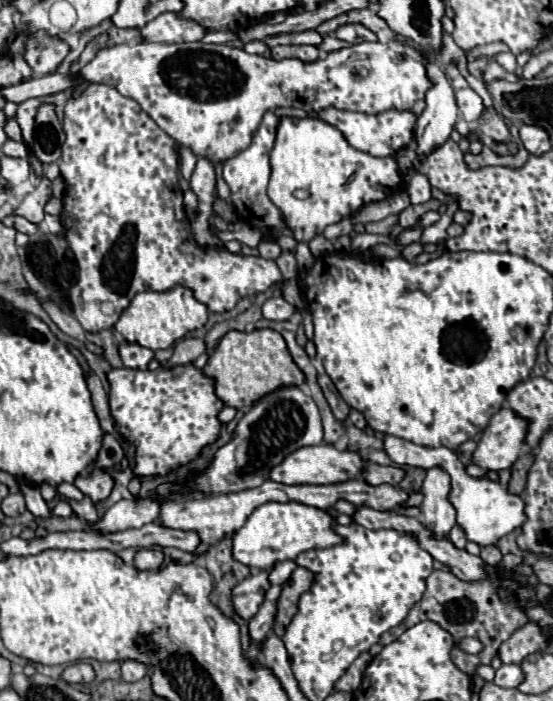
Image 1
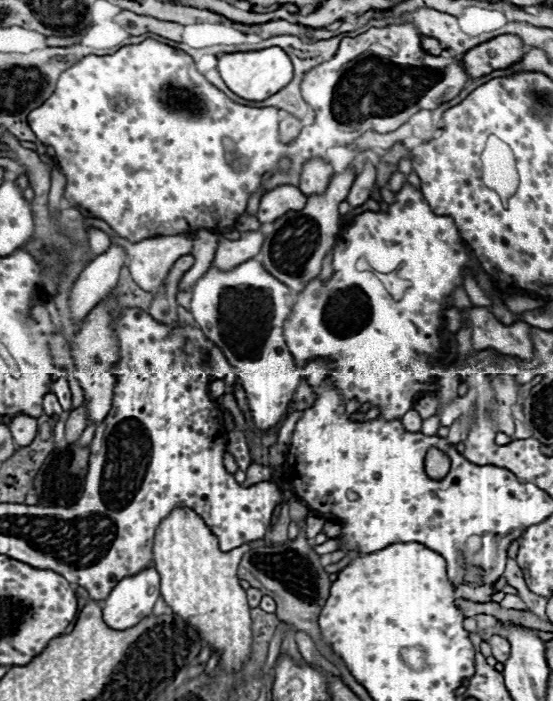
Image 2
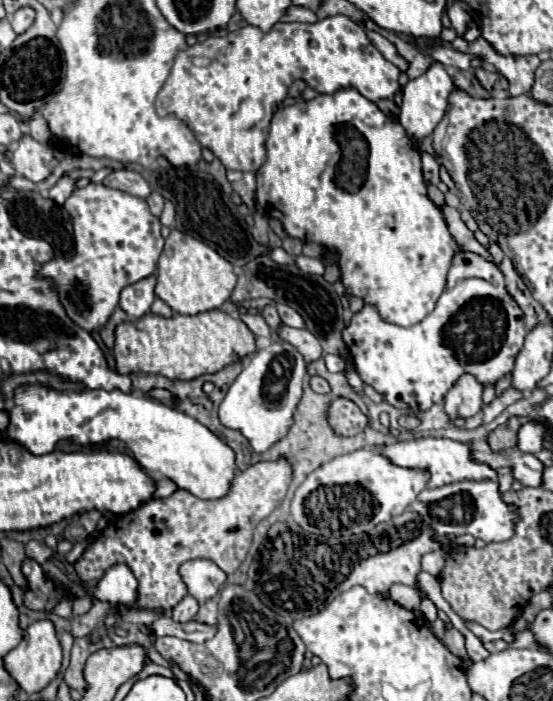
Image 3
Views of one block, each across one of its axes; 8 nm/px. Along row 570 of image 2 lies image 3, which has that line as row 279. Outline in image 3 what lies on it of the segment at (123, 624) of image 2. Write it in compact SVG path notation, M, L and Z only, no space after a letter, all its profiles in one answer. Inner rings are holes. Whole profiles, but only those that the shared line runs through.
M156 274L146 276L146 280L138 280L134 284L128 284L122 292L120 292L120 308L130 316L130 318L140 318L144 316L156 294L154 294L154 286L156 286Z

